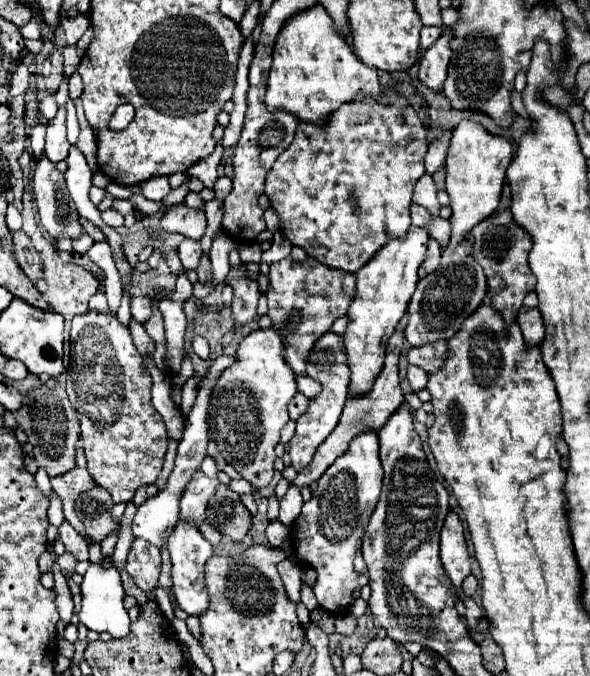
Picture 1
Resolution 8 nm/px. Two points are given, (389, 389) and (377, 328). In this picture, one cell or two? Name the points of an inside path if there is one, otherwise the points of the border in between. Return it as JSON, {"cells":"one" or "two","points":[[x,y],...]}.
{"cells":"two","points":[[348,397],[365,397],[373,389],[375,380],[384,366],[389,338],[396,332]]}

